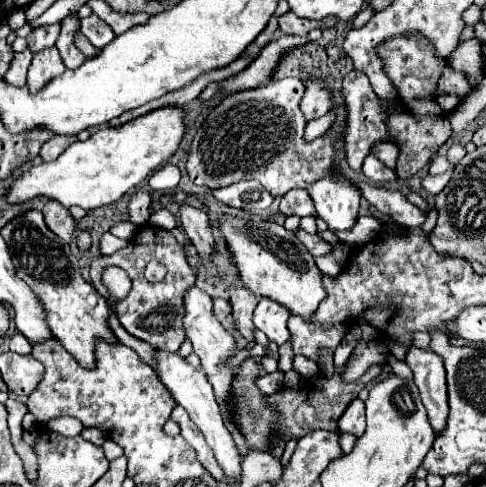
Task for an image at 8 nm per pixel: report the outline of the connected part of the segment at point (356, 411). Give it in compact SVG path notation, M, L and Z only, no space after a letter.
M354 399L348 409L344 411L344 415L340 417L340 431L342 433L350 433L354 437L360 437L366 429L366 421L364 421L364 403L360 399Z

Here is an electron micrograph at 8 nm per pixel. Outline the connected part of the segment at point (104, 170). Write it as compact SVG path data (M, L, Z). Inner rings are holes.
M178 107L150 111L120 127L98 129L86 141L72 143L56 161L40 163L24 171L6 191L8 205L22 205L36 197L58 201L66 209L78 205L86 211L118 201L126 191L146 181L180 145L184 135L184 113Z

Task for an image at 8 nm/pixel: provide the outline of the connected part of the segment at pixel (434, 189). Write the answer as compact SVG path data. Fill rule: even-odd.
M442 173L442 175L426 175L426 177L422 179L422 189L424 189L426 193L436 195L436 193L440 193L440 191L448 185L448 181L450 181L450 173Z

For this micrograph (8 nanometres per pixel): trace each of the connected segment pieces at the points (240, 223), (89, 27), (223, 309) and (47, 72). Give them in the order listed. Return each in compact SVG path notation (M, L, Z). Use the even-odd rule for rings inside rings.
M222 217L220 231L228 241L244 287L260 293L262 297L270 297L304 321L312 319L320 301L326 297L326 289L322 285L322 273L316 267L314 257L308 253L308 249L304 249L294 233L264 219L246 221L236 217Z
M90 15L88 19L80 19L80 31L88 37L88 41L92 45L96 45L98 49L102 49L104 45L108 45L114 39L114 33L108 29L108 25L104 25L104 21L100 21L100 17Z
M214 299L214 313L216 317L222 321L224 317L228 317L232 313L232 305L228 299Z
M48 47L38 51L32 59L32 65L28 69L28 87L38 89L40 85L46 85L52 77L58 77L64 73L64 63L60 61L60 53L56 47Z

